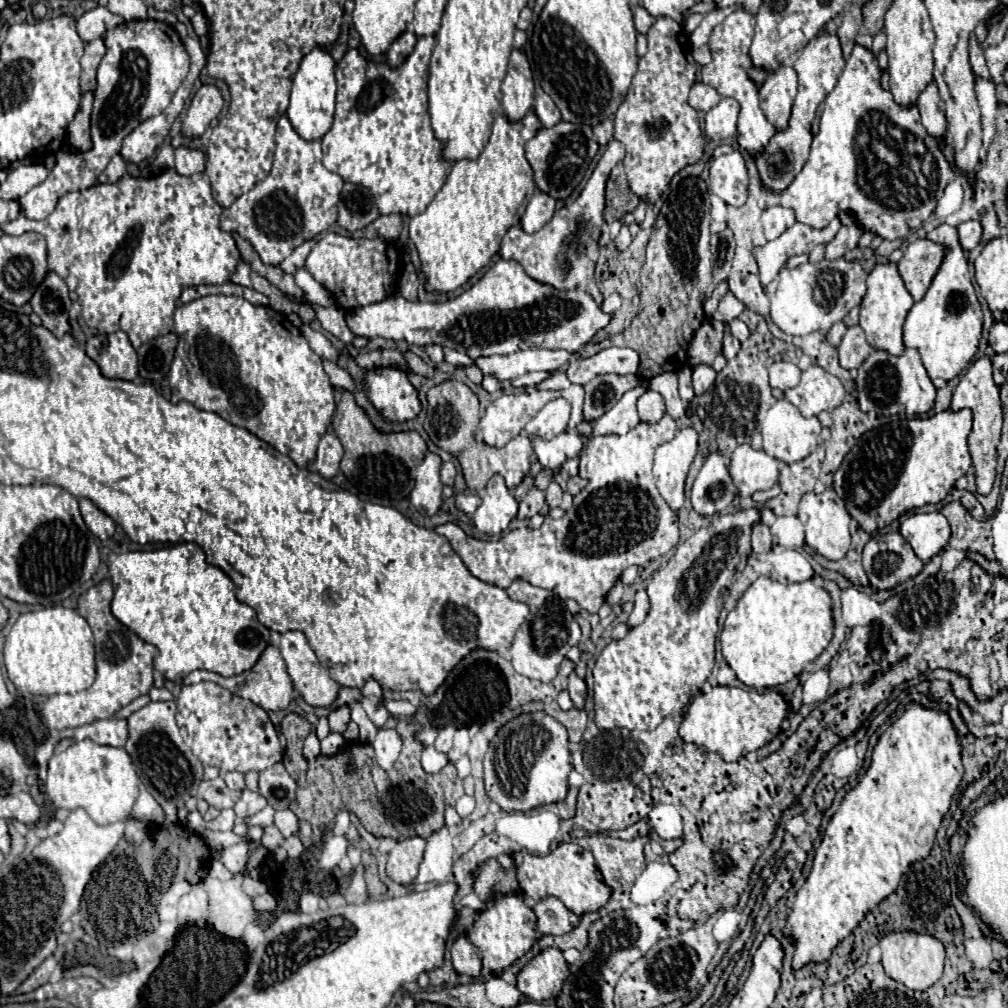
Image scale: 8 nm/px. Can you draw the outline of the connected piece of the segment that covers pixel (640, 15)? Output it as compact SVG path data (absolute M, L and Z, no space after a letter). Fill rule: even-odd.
M634 8L634 24L640 34L648 34L648 30L652 28L654 22L656 22L656 16L652 16L648 10Z

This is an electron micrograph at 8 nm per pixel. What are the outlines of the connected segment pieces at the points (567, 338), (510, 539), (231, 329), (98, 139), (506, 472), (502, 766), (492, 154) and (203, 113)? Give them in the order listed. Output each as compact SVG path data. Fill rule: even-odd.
M516 260L494 262L492 268L488 268L488 272L472 288L462 292L458 298L446 302L408 302L400 294L392 294L380 304L368 304L364 308L356 308L354 312L346 314L346 322L356 336L366 336L366 338L382 336L396 342L406 340L408 344L418 344L418 346L440 344L444 348L464 352L472 360L476 356L492 356L492 354L506 356L526 348L550 348L550 350L562 348L568 352L576 352L584 344L588 344L598 330L606 328L610 320L612 316L604 314L596 306L590 294L582 290L556 292L554 288L548 288L546 284L532 280Z
M664 414L664 418L656 424L640 422L636 428L632 428L628 434L586 434L586 444L580 452L580 470L578 476L588 480L586 488L578 494L578 508L566 510L566 514L560 520L554 520L550 516L544 516L544 524L538 530L522 528L522 530L510 530L498 540L476 540L472 536L466 536L462 528L458 528L452 522L446 522L442 526L436 526L436 532L446 536L454 552L462 558L466 568L480 580L508 588L512 580L522 578L530 582L532 586L550 590L558 594L560 598L574 598L580 608L588 610L590 614L598 612L598 608L604 604L606 594L616 584L624 568L636 564L646 564L650 560L656 560L664 554L668 554L680 538L678 530L678 514L672 510L666 500L660 496L656 488L656 480L652 476L652 456L654 450L672 440L676 432L676 422L672 416Z
M204 296L180 304L174 314L178 346L168 372L172 402L186 400L200 410L216 412L234 426L246 428L260 440L290 456L298 468L306 468L316 456L316 448L336 410L334 388L324 372L322 360L310 350L302 332L288 316L270 306L254 306L236 296Z
M150 18L148 20L130 20L130 22L124 22L124 24L108 30L104 34L104 42L106 42L108 52L98 66L98 88L94 90L94 110L92 110L92 148L86 152L80 152L72 146L66 146L56 154L56 164L54 164L52 172L48 174L48 178L20 198L22 212L30 220L44 220L54 210L58 198L64 196L66 192L84 190L84 188L90 188L92 184L96 184L98 174L108 166L110 158L120 152L122 140L140 122L144 122L146 118L158 116L164 108L168 108L174 92L178 90L178 86L182 84L182 80L188 74L190 56L182 44L178 32L172 26L168 26L166 22L158 22L158 20L150 20Z
M446 380L432 386L426 394L426 400L428 400L428 410L426 410L424 430L428 432L430 440L436 446L440 446L446 452L452 452L458 458L470 490L474 492L482 490L494 474L502 474L510 490L522 482L522 478L530 470L530 456L532 456L532 442L526 432L514 436L504 448L494 448L484 442L476 442L474 434L480 420L478 398L464 382L458 380Z
M526 712L506 722L492 738L484 760L484 782L488 796L506 812L560 802L568 792L568 774L572 770L566 728L544 712ZM544 716L544 720L540 720ZM556 728L564 736L564 744L556 740Z
M530 108L528 114L518 122L510 122L504 114L496 116L492 124L492 136L482 154L476 160L454 162L446 178L446 184L440 188L426 212L410 220L409 238L416 244L416 250L422 260L422 270L426 274L426 290L452 292L466 284L468 278L472 278L480 268L484 268L490 262L490 258L498 252L504 232L520 222L528 206L528 200L534 196L536 190L534 170L524 156L524 146L528 140L532 140L532 136L536 136L540 128L542 124L534 108Z
M202 84L192 98L188 114L182 122L182 132L192 138L202 136L208 124L220 114L222 106L222 92L214 84Z

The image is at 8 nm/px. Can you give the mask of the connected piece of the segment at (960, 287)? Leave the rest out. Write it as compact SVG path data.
M938 226L928 232L928 240L944 246L944 260L926 292L926 296L912 306L904 322L904 344L916 348L922 356L924 368L932 380L952 380L968 368L978 352L982 337L982 309L978 304L964 250L958 242L958 232L952 226Z

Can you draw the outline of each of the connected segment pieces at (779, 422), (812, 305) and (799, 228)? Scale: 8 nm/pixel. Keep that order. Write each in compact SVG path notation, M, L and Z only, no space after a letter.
M786 398L778 400L766 414L764 422L762 422L762 438L764 438L764 452L770 454L772 458L778 458L782 462L798 462L802 458L806 458L816 446L818 446L818 440L820 440L820 420L816 416L810 416L810 418L804 418L796 406L792 406Z
M836 258L836 260L820 260L816 264L806 262L796 268L784 266L780 270L778 288L770 300L770 318L782 332L786 332L790 336L806 336L810 332L828 332L828 328L834 322L842 320L856 304L860 304L864 294L866 294L866 272L862 270L862 266L858 262L848 262L844 258Z
M838 220L838 224L830 224L828 228L814 230L814 228L808 228L806 224L796 222L776 240L766 242L764 246L754 246L752 254L760 268L760 274L764 276L764 286L776 278L778 270L786 264L788 258L792 258L796 254L812 252L812 248L816 244L828 244L832 240L832 236L836 236L840 226L842 224Z

